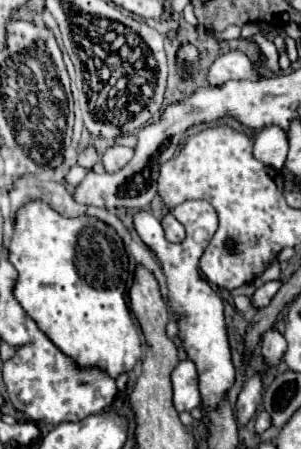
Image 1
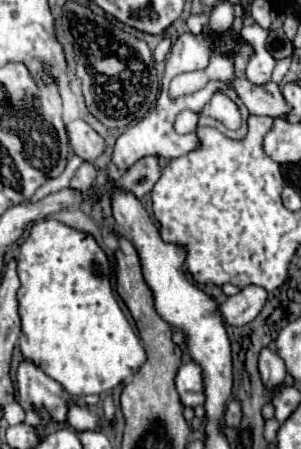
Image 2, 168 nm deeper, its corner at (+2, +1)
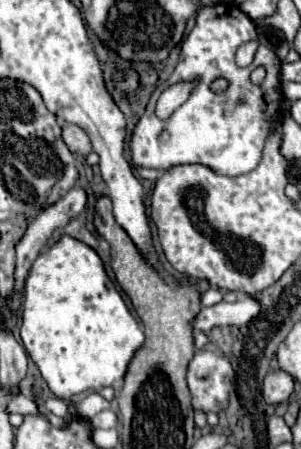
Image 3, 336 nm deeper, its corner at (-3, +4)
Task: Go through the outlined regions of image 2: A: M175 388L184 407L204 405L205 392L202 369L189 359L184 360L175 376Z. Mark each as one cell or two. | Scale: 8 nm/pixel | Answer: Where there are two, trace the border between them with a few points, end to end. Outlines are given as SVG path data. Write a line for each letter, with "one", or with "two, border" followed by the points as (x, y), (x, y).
A: one

